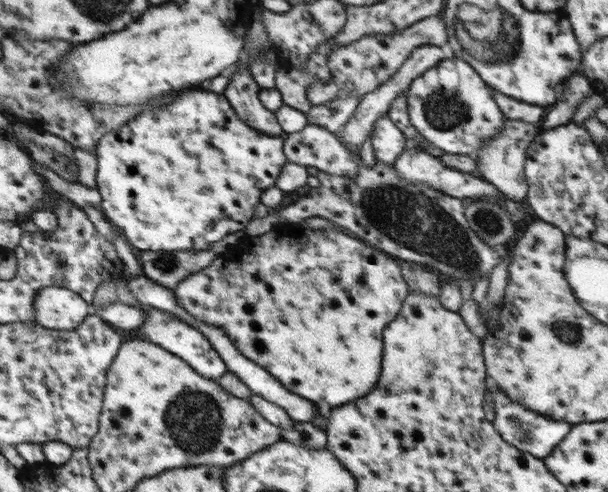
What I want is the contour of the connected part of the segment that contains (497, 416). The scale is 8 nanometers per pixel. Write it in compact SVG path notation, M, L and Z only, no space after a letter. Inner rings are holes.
M488 381L486 386L486 391L490 393L492 401L494 413L493 426L507 443L515 446L517 449L530 453L536 458L543 459L553 452L554 448L568 435L571 428L569 422L555 421L549 416L542 416L536 411L527 409L519 402L511 401L511 398L508 398L495 383Z

